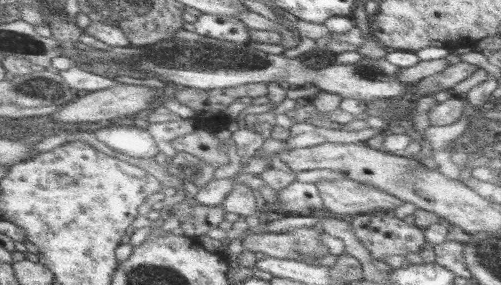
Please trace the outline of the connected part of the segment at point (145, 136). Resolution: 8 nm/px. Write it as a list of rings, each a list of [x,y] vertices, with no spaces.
[[[108,126],[96,130],[96,138],[110,149],[132,158],[156,158],[160,154],[147,129],[142,130],[136,126]]]

